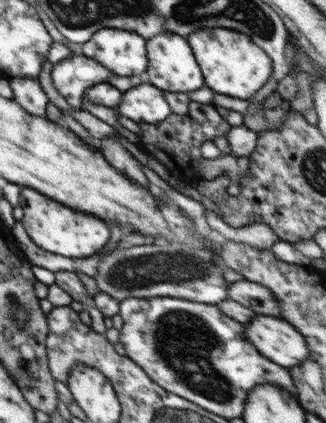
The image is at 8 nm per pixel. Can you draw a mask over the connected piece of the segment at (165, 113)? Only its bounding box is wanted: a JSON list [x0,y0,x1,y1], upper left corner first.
[115,84,172,124]

